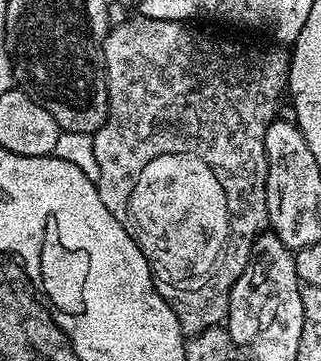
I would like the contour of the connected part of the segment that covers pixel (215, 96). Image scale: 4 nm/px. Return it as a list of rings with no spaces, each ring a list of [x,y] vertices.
[[[133,17],[134,19],[126,19],[123,23],[115,22],[110,30],[106,32],[106,40],[104,41],[104,57],[106,58],[106,84],[108,85],[108,101],[110,102],[110,112],[106,118],[106,124],[99,131],[95,131],[94,136],[94,152],[96,153],[96,165],[98,166],[98,192],[100,193],[100,201],[104,201],[104,205],[108,205],[108,213],[112,213],[112,217],[116,217],[116,221],[120,221],[120,225],[124,225],[124,229],[136,241],[136,245],[144,253],[144,257],[150,266],[150,272],[154,278],[154,288],[160,293],[160,297],[164,297],[164,301],[168,301],[168,305],[172,309],[172,313],[176,313],[176,317],[182,326],[182,334],[187,337],[199,335],[202,331],[209,327],[217,327],[225,320],[230,313],[230,290],[232,285],[236,285],[236,281],[240,277],[240,273],[244,273],[244,269],[248,265],[251,255],[254,253],[254,242],[257,241],[259,235],[267,230],[268,222],[268,205],[265,201],[265,185],[266,185],[266,153],[265,153],[265,131],[267,124],[273,123],[279,114],[278,102],[284,99],[288,91],[290,82],[290,55],[285,50],[279,49],[277,46],[270,45],[267,51],[261,51],[258,47],[241,47],[238,43],[221,43],[218,39],[209,39],[206,35],[201,35],[198,31],[193,31],[193,26],[187,25],[185,22],[177,23],[176,21],[160,21],[159,19],[147,19],[145,17]]]

